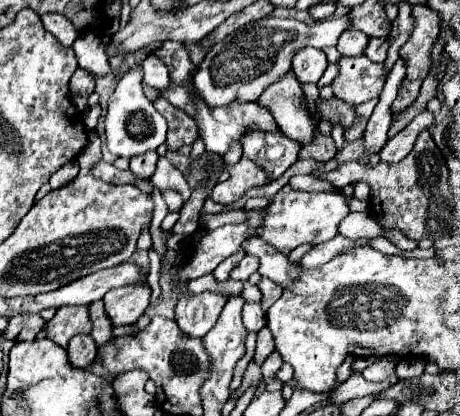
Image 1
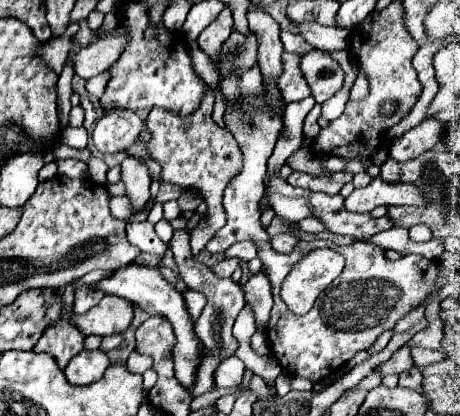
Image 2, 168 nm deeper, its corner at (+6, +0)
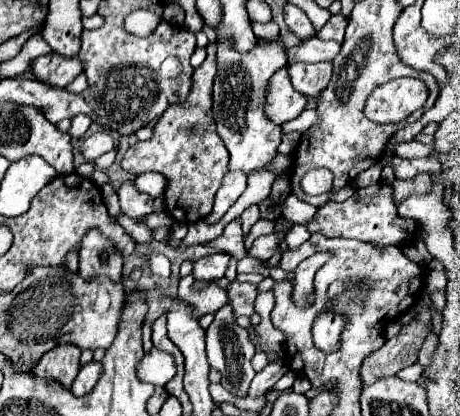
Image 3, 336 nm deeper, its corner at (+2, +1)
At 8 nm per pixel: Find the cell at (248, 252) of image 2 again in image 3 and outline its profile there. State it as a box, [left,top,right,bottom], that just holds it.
[249,234,281,260]

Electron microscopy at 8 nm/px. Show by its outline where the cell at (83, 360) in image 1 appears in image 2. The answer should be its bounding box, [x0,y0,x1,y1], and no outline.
[65,349,109,385]

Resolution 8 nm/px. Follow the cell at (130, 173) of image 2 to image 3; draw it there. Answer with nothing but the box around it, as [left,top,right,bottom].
[119,182,155,220]

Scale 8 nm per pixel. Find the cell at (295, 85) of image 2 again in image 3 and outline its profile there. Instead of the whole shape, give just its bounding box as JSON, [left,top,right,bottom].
[265,68,305,126]

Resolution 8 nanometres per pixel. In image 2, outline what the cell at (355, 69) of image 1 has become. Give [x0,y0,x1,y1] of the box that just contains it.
[301,49,345,103]

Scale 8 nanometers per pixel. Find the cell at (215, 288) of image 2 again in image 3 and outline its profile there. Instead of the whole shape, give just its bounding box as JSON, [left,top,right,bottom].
[207,304,255,398]

